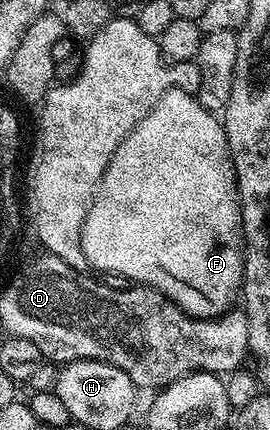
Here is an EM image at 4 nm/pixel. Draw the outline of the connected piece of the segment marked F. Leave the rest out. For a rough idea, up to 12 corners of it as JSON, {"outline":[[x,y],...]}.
{"outline":[[167,90],[83,221],[92,271],[214,320],[243,284],[223,123]]}

